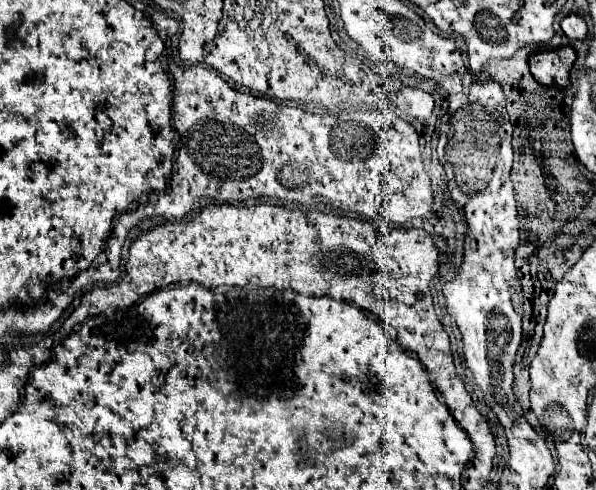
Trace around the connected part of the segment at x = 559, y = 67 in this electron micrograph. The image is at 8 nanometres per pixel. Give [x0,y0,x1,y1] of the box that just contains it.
[529,46,577,86]

